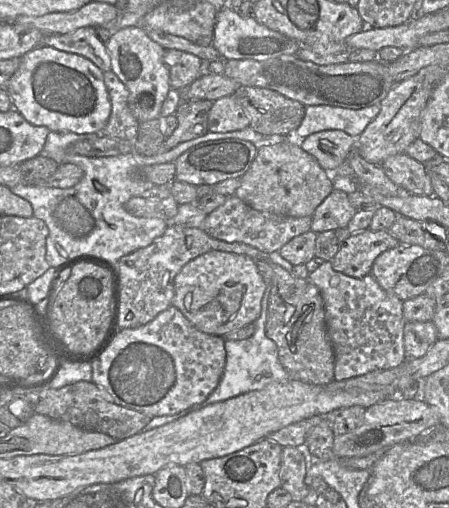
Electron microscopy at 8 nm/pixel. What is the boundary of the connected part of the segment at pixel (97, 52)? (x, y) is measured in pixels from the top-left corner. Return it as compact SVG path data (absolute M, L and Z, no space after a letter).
M82 27L63 35L45 35L41 45L83 56L103 72L111 70L111 58L106 44L98 38L94 27Z

